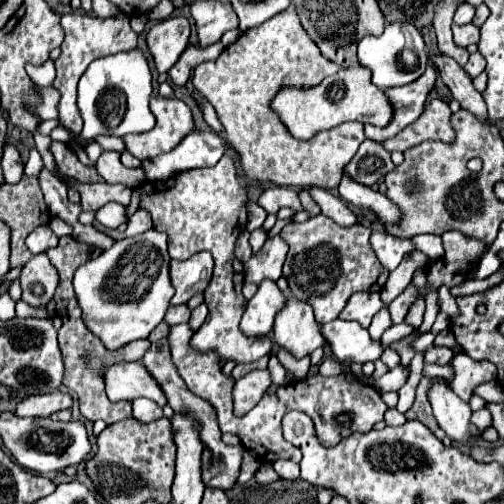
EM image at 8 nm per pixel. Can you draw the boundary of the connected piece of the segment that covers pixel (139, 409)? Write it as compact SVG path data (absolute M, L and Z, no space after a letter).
M137 398L133 400L133 418L139 422L153 422L163 416L163 410L155 406L155 402L147 398Z

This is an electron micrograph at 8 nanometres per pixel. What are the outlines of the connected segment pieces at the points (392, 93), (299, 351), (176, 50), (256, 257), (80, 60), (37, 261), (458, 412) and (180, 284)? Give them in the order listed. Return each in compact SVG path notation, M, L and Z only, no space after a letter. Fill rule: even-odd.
M429 66L419 80L415 80L407 86L385 90L387 98L391 98L391 104L395 106L395 118L389 126L385 126L385 132L365 130L365 136L375 142L385 142L385 140L393 138L395 134L399 134L405 126L413 124L423 114L427 96L435 88L435 80L437 80L437 68Z
M289 298L287 304L277 312L273 334L275 342L281 348L291 350L291 354L297 358L311 354L315 348L327 346L327 340L315 322L311 306L297 298Z
M171 16L157 22L147 34L147 46L159 72L169 72L189 44L189 22L183 16Z
M269 238L265 246L257 254L253 254L253 258L249 258L249 262L245 264L245 282L259 284L263 278L279 280L287 250L289 246L287 242L283 242L283 238Z
M67 12L61 16L61 28L65 32L65 40L61 44L61 54L55 60L57 78L53 80L53 88L61 92L59 100L59 120L73 134L79 134L83 128L83 120L77 108L77 82L87 70L87 66L101 56L109 56L123 50L133 50L137 46L137 34L125 24L125 18L97 18L93 14L83 12Z
M45 254L33 256L21 272L23 300L31 306L47 306L59 286L59 274Z
M431 380L431 388L427 392L429 402L433 406L433 414L439 422L439 426L445 430L445 434L453 442L465 442L473 440L471 436L471 408L467 402L463 402L447 382Z
M195 254L189 260L171 260L169 276L171 284L175 288L175 296L171 298L171 304L185 304L193 294L207 288L207 282L211 280L213 272L213 258L211 254Z

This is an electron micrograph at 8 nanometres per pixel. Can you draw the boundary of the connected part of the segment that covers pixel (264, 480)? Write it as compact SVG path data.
M263 462L255 474L255 479L260 485L268 485L279 478L270 462Z

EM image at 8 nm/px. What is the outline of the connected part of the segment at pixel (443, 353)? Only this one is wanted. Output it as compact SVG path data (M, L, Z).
M431 346L425 352L425 362L429 362L429 364L449 364L451 358L453 358L453 352L449 348Z

